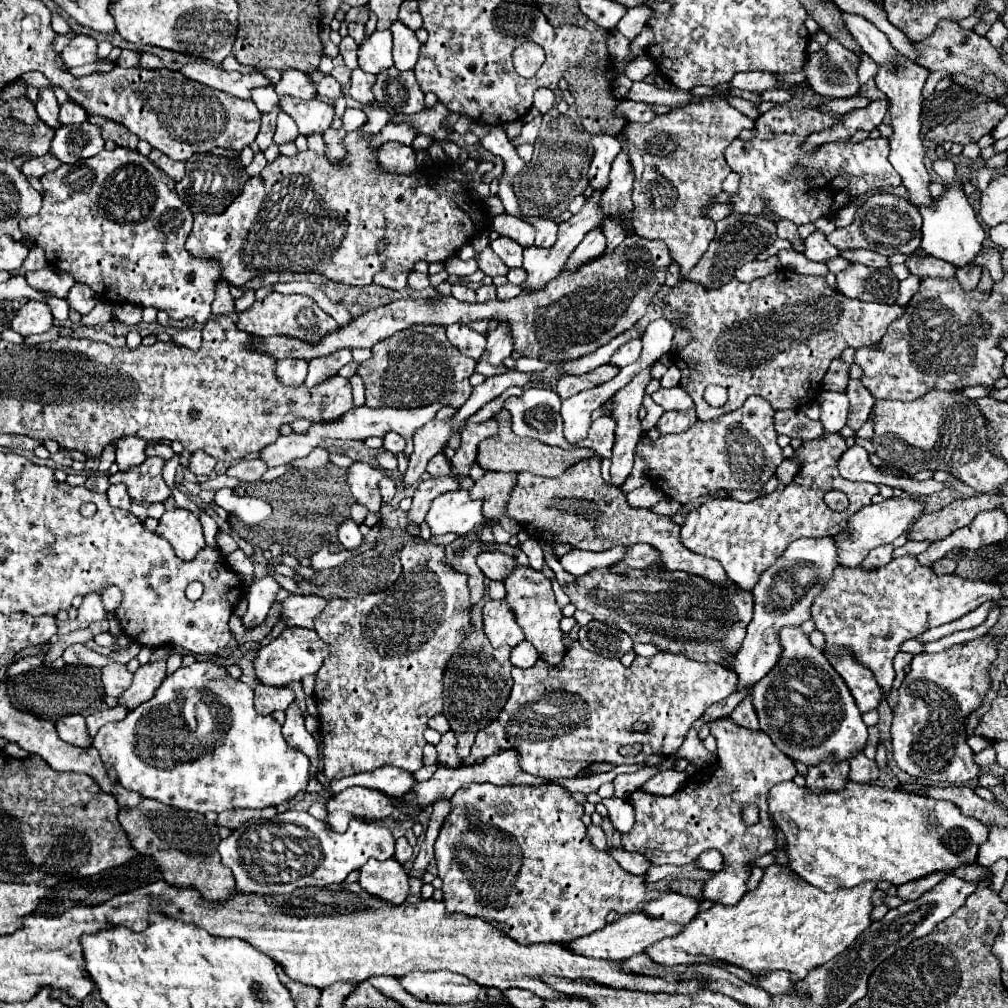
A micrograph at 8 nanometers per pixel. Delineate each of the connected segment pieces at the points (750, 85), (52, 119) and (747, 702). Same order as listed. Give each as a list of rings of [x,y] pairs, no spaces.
[[[739,72],[729,82],[729,88],[739,88],[747,92],[763,92],[763,90],[773,90],[775,80],[773,80],[773,74],[769,72]]]
[[[41,88],[39,90],[39,98],[35,102],[37,106],[37,114],[43,122],[47,122],[53,128],[59,128],[59,120],[57,120],[57,112],[59,112],[59,102],[53,94],[51,88]]]
[[[745,698],[743,702],[739,702],[731,714],[731,720],[737,722],[739,726],[749,728],[749,730],[759,730],[759,718],[753,708],[753,698]]]

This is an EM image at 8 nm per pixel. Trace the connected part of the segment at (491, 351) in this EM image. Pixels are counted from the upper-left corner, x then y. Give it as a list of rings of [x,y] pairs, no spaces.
[[[497,326],[497,330],[487,334],[487,348],[481,356],[483,362],[489,362],[493,366],[501,366],[503,360],[507,356],[511,356],[513,346],[511,346],[511,338],[507,338],[507,332],[503,330],[503,326]]]

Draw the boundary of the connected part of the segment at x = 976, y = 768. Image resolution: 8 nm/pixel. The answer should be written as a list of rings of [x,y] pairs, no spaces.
[[[987,636],[939,653],[921,652],[913,656],[911,670],[907,672],[903,684],[899,686],[899,702],[893,712],[893,726],[891,726],[893,758],[903,772],[917,776],[921,780],[951,782],[951,784],[963,784],[981,774],[981,766],[975,762],[975,752],[965,742],[967,734],[963,730],[963,724],[965,718],[981,704],[981,698],[989,688],[987,670],[991,662],[997,658],[997,644],[999,638]]]

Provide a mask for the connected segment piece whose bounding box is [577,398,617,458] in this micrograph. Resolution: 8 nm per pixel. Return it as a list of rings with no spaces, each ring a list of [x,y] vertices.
[[[609,398],[603,404],[605,414],[599,416],[597,420],[593,420],[587,438],[577,444],[577,446],[585,446],[585,448],[593,448],[597,452],[599,458],[611,458],[611,450],[613,450],[613,442],[615,442],[615,420],[613,420],[613,400]]]

